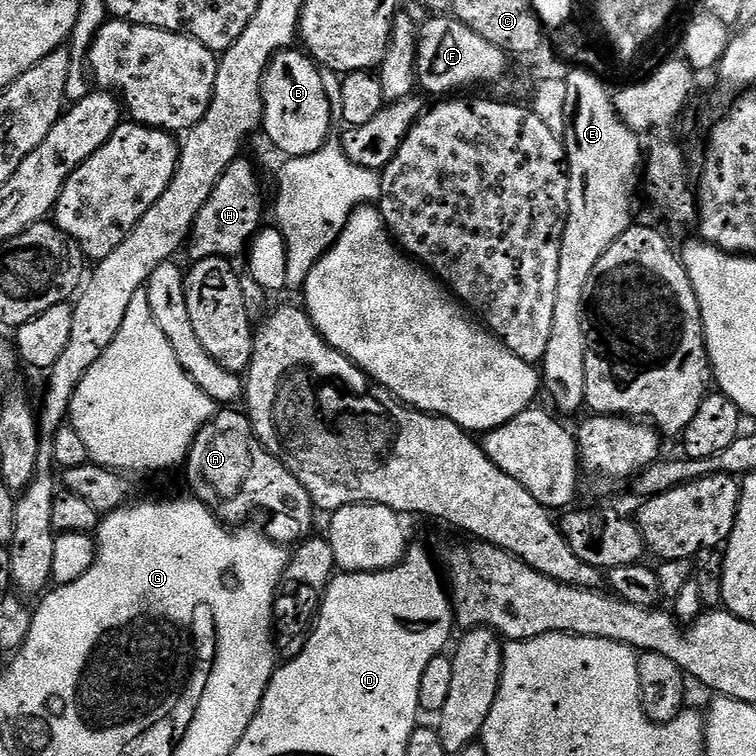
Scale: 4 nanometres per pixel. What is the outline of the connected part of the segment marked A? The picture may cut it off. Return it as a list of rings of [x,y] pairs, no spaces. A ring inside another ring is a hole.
[[[220,410],[213,415],[208,423],[200,428],[200,433],[194,438],[194,442],[188,451],[188,458],[184,464],[184,470],[188,474],[188,484],[192,487],[191,495],[201,500],[211,512],[225,525],[240,526],[251,512],[261,508],[268,515],[268,528],[266,535],[276,544],[295,546],[311,537],[312,512],[314,505],[306,486],[290,474],[290,470],[274,454],[270,454],[260,444],[256,432],[252,429],[252,422],[243,411]]]

